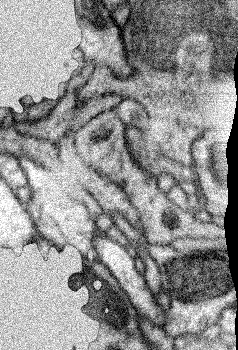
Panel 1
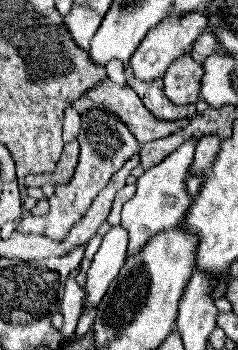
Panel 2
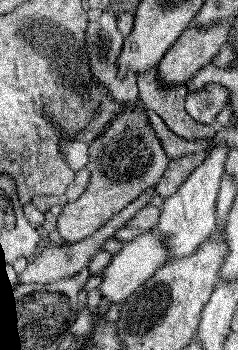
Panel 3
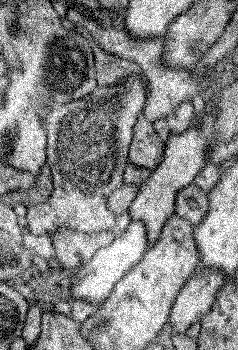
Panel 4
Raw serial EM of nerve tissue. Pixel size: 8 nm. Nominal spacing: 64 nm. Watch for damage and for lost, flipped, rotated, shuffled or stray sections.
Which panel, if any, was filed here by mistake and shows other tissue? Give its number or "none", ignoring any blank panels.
none

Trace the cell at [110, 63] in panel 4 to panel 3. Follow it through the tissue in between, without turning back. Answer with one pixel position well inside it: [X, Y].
[169, 101]

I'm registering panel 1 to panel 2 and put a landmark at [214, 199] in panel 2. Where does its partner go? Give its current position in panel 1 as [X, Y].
[0, 200]

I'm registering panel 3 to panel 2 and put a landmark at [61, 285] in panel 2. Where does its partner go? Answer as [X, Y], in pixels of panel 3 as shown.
[75, 303]

